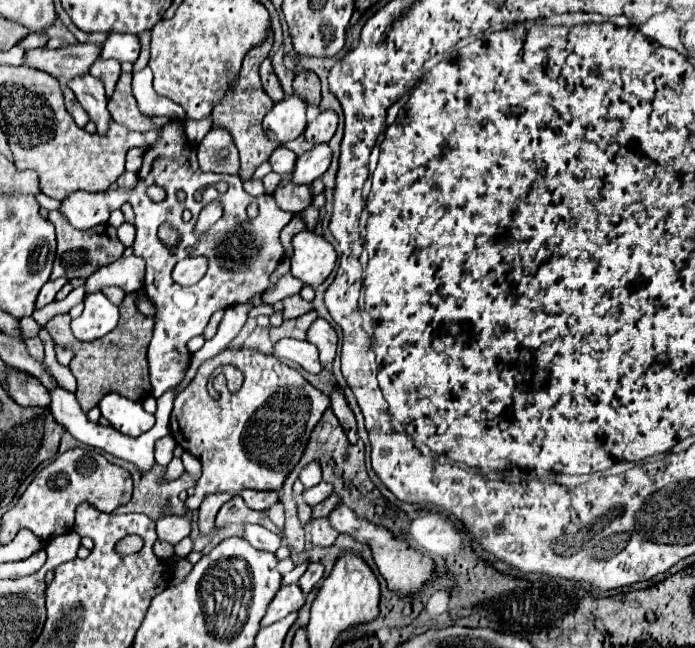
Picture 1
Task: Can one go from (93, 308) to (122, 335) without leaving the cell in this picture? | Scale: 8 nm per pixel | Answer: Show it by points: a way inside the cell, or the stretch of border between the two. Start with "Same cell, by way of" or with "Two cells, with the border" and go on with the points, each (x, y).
Two cells, with the border (71, 319), (71, 330), (76, 339), (83, 342), (95, 341), (111, 333), (112, 329), (116, 328), (120, 318), (119, 306)

